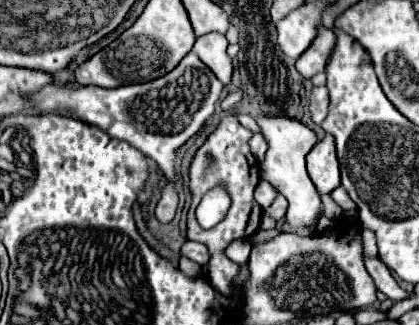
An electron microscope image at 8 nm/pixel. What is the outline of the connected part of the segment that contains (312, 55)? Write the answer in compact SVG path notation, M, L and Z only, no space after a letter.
M320 27L316 41L312 41L312 45L298 57L295 63L298 73L310 79L312 75L324 71L326 61L334 49L334 43L336 43L336 35L328 27Z

